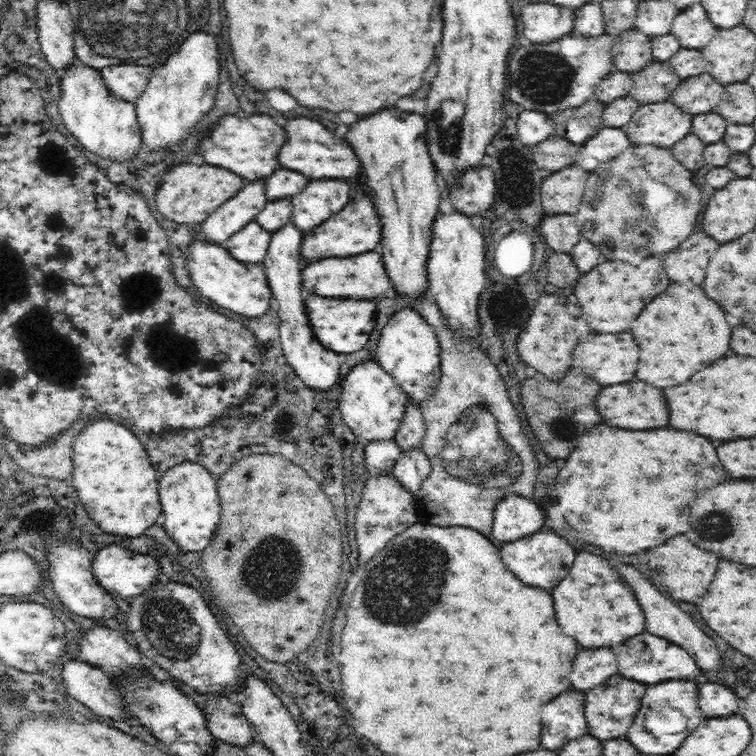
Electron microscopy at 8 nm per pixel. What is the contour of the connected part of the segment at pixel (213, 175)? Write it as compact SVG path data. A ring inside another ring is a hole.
M178 164L162 174L155 199L158 210L168 220L178 224L201 223L210 216L224 200L230 200L242 188L242 178L226 168L212 168L210 164Z

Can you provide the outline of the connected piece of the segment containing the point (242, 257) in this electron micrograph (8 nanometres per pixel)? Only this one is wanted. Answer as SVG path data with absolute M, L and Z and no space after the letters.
M254 220L225 241L224 246L236 260L242 263L262 264L268 252L270 238L271 232L264 230Z

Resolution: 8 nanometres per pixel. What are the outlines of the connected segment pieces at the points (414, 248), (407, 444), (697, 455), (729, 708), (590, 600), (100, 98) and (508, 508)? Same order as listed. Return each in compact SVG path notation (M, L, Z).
M388 108L382 112L376 112L368 118L358 120L356 124L350 126L350 132L346 140L352 144L356 150L364 172L368 176L367 192L374 199L374 207L378 217L380 217L380 226L382 227L381 253L386 272L390 280L394 282L392 286L396 292L403 298L411 298L412 301L406 303L413 308L413 299L420 298L422 294L427 295L426 286L428 286L428 277L426 272L426 262L428 260L429 246L432 240L432 224L434 218L440 209L440 192L438 191L436 181L436 168L432 157L429 155L427 143L427 120L422 114L412 114L412 112L398 112L396 108Z
M409 400L404 418L398 426L395 440L403 452L421 448L421 443L426 432L426 425L420 405Z
M600 424L596 428L592 428L588 434L584 434L576 446L576 450L568 456L566 466L560 470L558 478L556 478L556 492L558 492L558 500L560 500L560 508L562 514L566 518L566 522L580 534L580 538L584 542L596 544L600 546L604 552L616 552L616 554L636 554L642 552L646 548L654 548L664 544L668 538L676 536L676 534L684 534L690 528L690 504L694 502L696 494L700 490L706 488L714 488L716 484L726 480L726 472L720 464L720 458L716 456L716 446L712 446L712 442L704 436L698 436L696 432L686 432L686 430L674 430L674 428L656 428L652 432L630 432L624 428L610 428L606 424Z
M702 677L699 683L699 707L708 718L732 716L741 712L741 700L721 680Z
M580 552L572 564L570 574L554 588L552 596L558 622L568 634L578 640L578 644L584 644L586 648L620 646L624 644L624 640L640 634L645 629L645 616L634 598L632 588L628 588L628 584L618 576L618 572L608 564L608 560L596 554Z
M75 62L60 74L59 113L67 132L70 132L86 150L106 160L132 160L142 144L140 125L133 102L112 94L104 84L99 69Z
M508 494L500 500L493 512L490 538L496 544L514 542L524 536L540 532L544 526L544 514L533 499Z

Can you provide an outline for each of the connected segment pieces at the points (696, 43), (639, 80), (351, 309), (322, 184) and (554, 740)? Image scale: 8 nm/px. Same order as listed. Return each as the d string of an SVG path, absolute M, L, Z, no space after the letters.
M696 3L682 9L676 15L670 33L682 48L700 49L714 39L717 30L701 3Z
M650 62L642 70L631 74L629 94L641 104L664 102L678 86L677 74L668 62Z
M304 294L308 308L308 323L316 339L337 354L350 354L366 346L376 324L376 300L350 300L350 298L322 298L316 294Z
M312 180L300 194L292 196L294 210L292 210L291 221L298 230L304 230L304 232L310 228L316 228L324 220L328 220L332 214L340 212L344 208L344 204L348 204L350 194L354 194L354 192L350 192L350 186L342 180Z
M562 692L542 714L542 746L548 750L562 748L566 742L588 732L584 718L584 692Z

